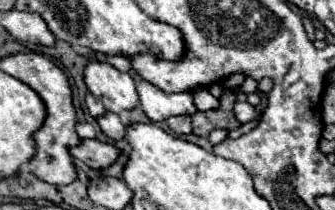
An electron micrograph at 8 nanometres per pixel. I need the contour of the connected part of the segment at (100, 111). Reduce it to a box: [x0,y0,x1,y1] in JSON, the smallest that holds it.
[86,93,106,119]

